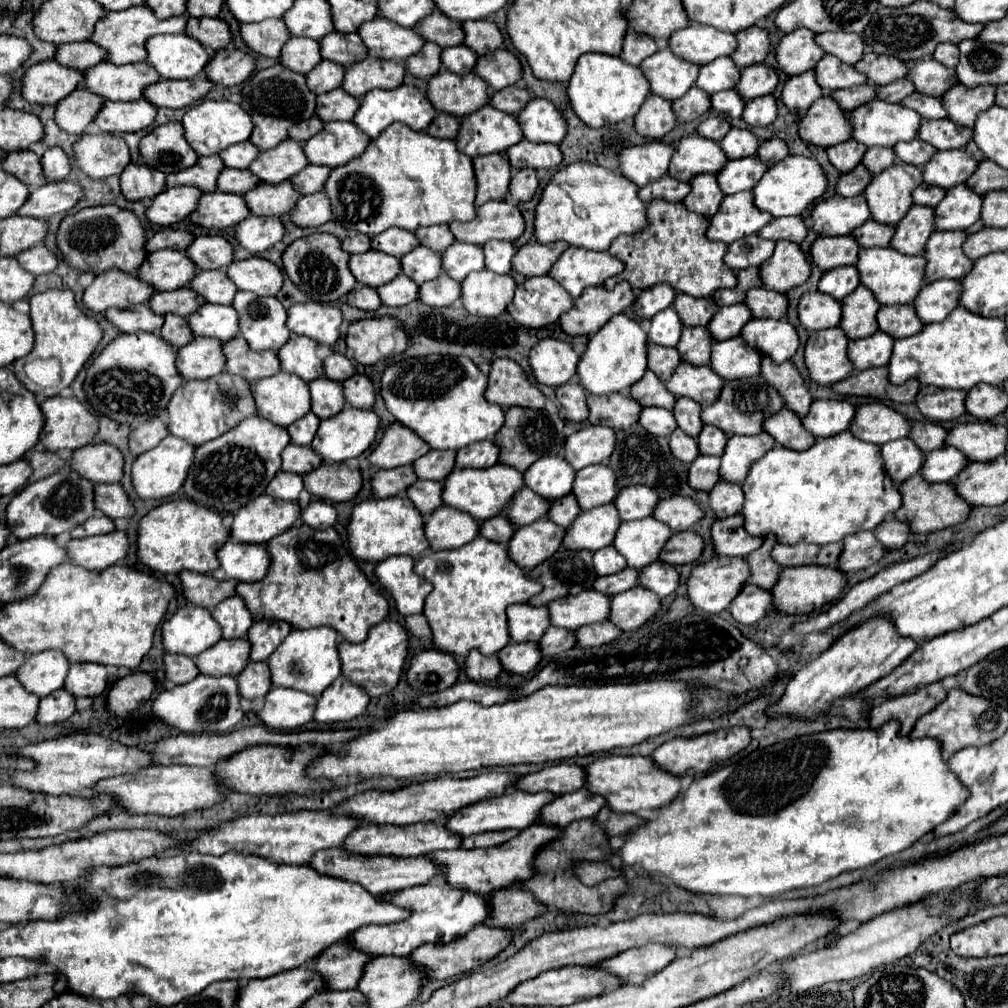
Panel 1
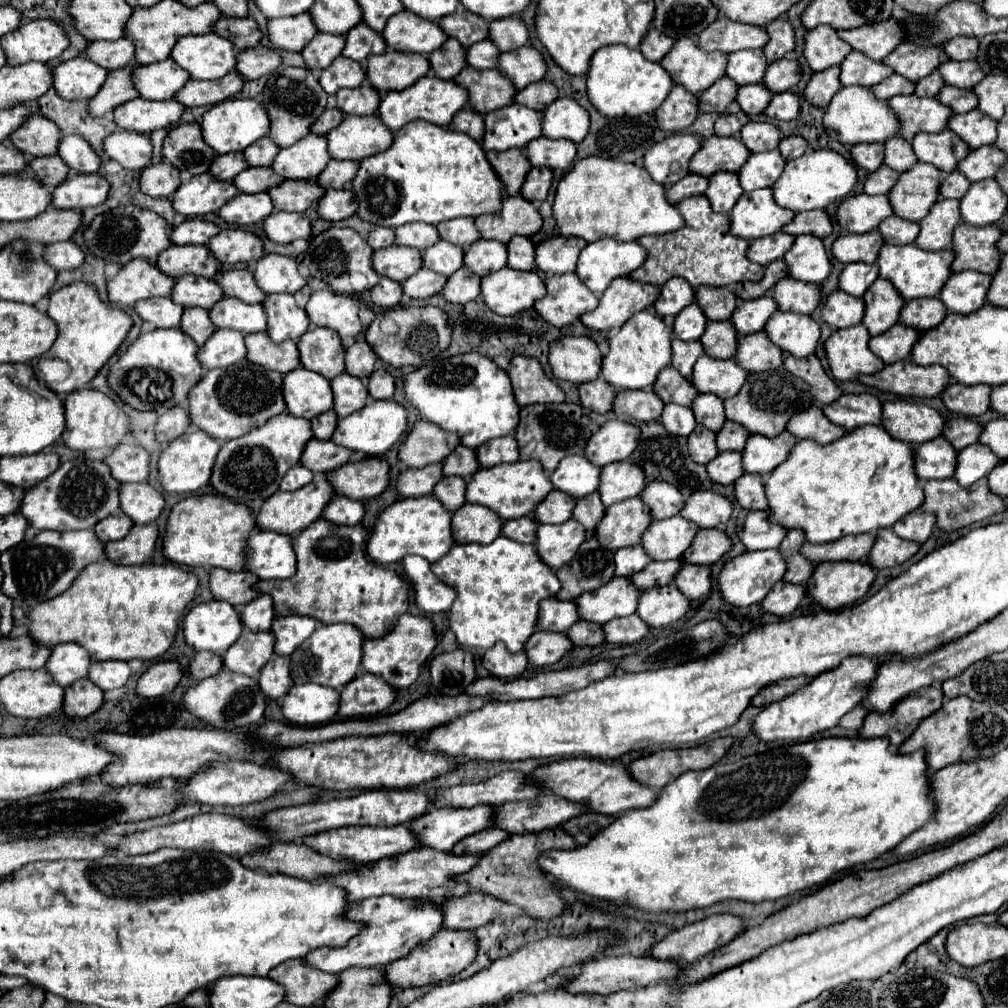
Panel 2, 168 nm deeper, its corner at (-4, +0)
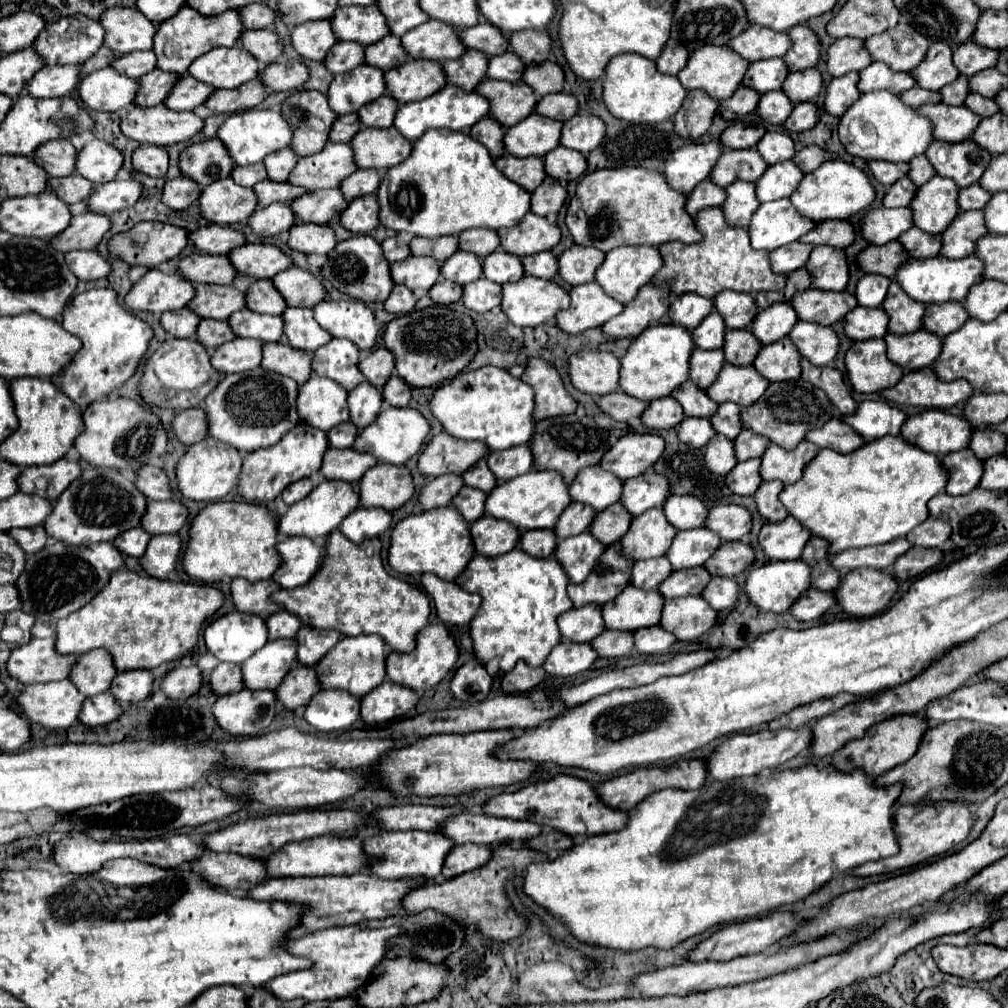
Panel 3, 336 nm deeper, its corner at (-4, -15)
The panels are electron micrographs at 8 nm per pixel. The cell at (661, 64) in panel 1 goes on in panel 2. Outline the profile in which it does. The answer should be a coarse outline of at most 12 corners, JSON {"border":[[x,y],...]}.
{"border":[[691,38],[661,64],[675,84],[699,94],[723,76],[727,54],[703,52]]}

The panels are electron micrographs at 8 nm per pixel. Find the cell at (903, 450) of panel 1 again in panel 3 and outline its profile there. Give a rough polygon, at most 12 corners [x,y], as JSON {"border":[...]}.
{"border":[[971,449],[945,455],[949,495],[979,487],[983,459]]}

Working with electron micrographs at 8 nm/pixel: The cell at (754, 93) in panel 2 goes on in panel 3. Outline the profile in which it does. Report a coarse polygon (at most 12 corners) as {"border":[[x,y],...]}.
{"border":[[785,91],[761,95],[757,113],[783,125],[795,103]]}

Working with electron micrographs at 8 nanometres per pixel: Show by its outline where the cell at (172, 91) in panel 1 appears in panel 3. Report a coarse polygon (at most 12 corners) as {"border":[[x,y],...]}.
{"border":[[259,79],[239,89],[217,89],[205,105],[237,113],[261,105],[267,95]]}

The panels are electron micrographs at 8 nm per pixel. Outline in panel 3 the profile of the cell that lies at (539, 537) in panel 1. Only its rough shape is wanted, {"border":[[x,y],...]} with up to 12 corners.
{"border":[[589,531],[559,541],[555,559],[583,583],[603,551]]}

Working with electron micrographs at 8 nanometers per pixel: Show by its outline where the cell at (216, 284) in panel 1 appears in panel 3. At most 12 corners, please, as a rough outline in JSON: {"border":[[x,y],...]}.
{"border":[[259,279],[247,293],[255,313],[281,315],[287,309],[271,279]]}

